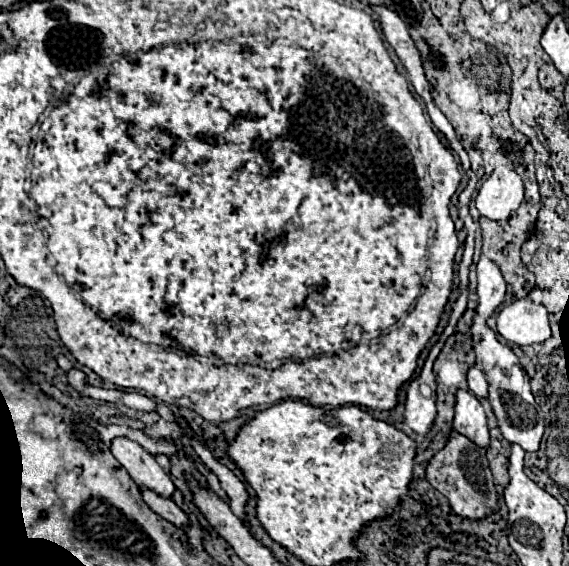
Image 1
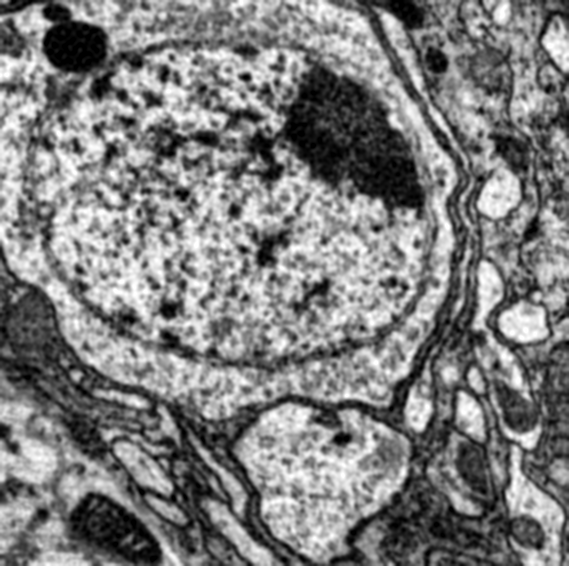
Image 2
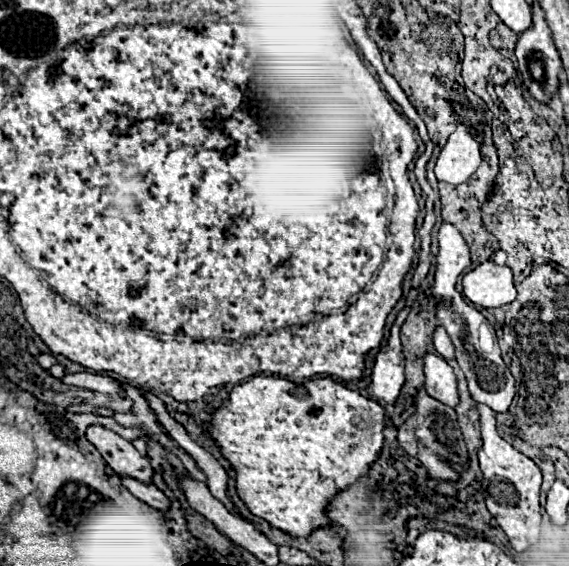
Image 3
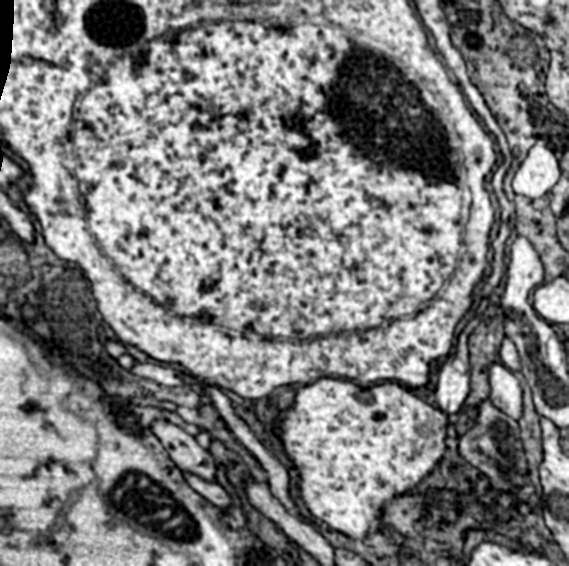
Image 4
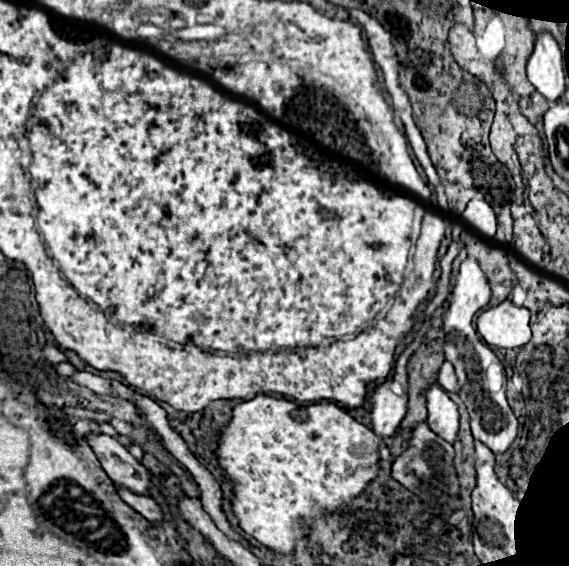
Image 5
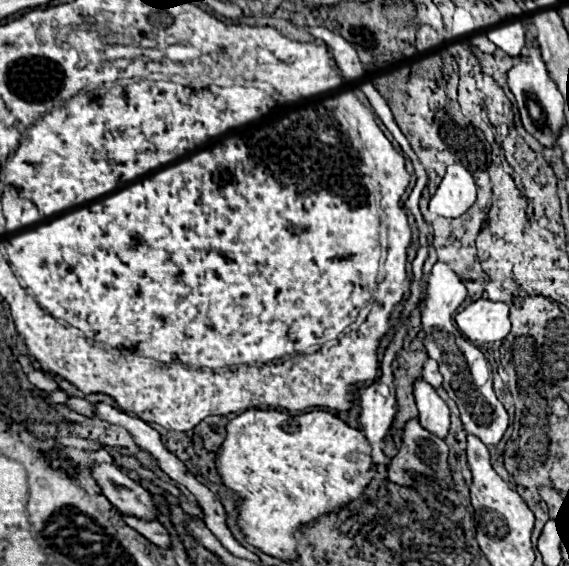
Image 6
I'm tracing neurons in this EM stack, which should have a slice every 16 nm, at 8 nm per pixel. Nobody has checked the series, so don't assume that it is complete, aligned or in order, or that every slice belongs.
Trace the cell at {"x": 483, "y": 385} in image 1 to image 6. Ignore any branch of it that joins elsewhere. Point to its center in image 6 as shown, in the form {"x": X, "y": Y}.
{"x": 429, "y": 373}

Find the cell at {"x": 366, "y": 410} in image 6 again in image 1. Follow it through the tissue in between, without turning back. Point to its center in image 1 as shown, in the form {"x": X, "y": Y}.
{"x": 419, "y": 411}

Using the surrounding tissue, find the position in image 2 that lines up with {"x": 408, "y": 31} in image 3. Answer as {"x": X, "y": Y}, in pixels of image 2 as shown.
{"x": 456, "y": 64}

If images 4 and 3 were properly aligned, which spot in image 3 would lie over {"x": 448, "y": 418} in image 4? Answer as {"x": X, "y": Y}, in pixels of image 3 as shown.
{"x": 384, "y": 409}

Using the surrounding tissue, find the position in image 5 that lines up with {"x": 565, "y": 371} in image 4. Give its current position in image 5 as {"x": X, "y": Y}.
{"x": 505, "y": 397}

